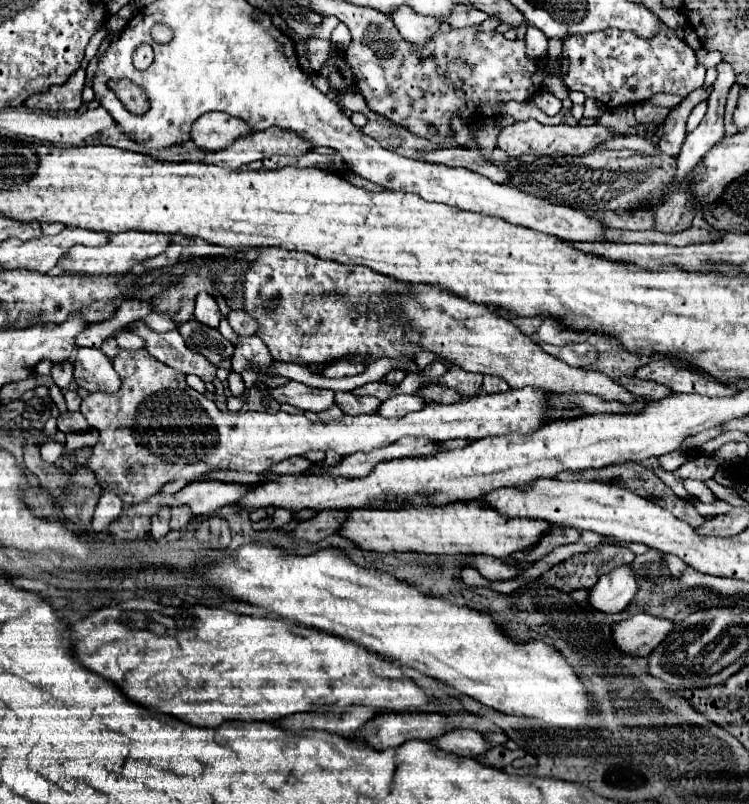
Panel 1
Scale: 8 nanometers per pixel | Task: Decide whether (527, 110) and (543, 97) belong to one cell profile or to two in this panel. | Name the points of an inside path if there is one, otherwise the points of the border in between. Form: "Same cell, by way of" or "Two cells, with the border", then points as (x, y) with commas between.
Two cells, with the border (532, 99), (533, 102), (535, 102), (535, 104), (545, 114), (547, 114), (547, 116), (553, 117), (557, 115), (561, 111), (562, 107)

